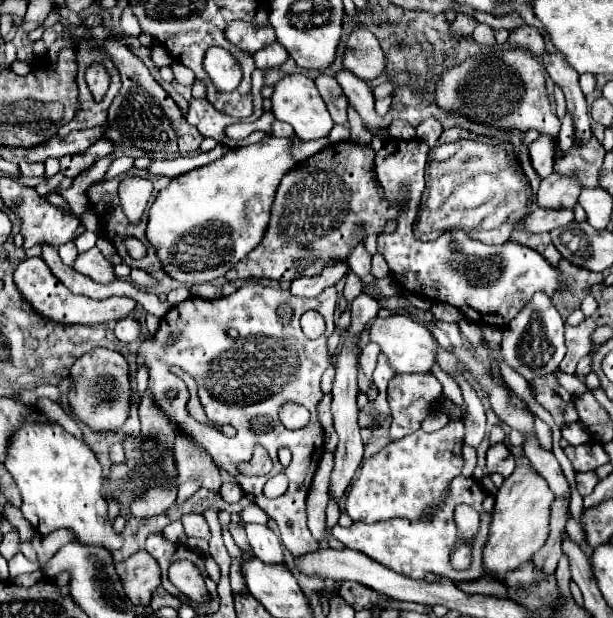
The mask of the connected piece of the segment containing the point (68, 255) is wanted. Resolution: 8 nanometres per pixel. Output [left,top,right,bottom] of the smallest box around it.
[59,241,79,265]

